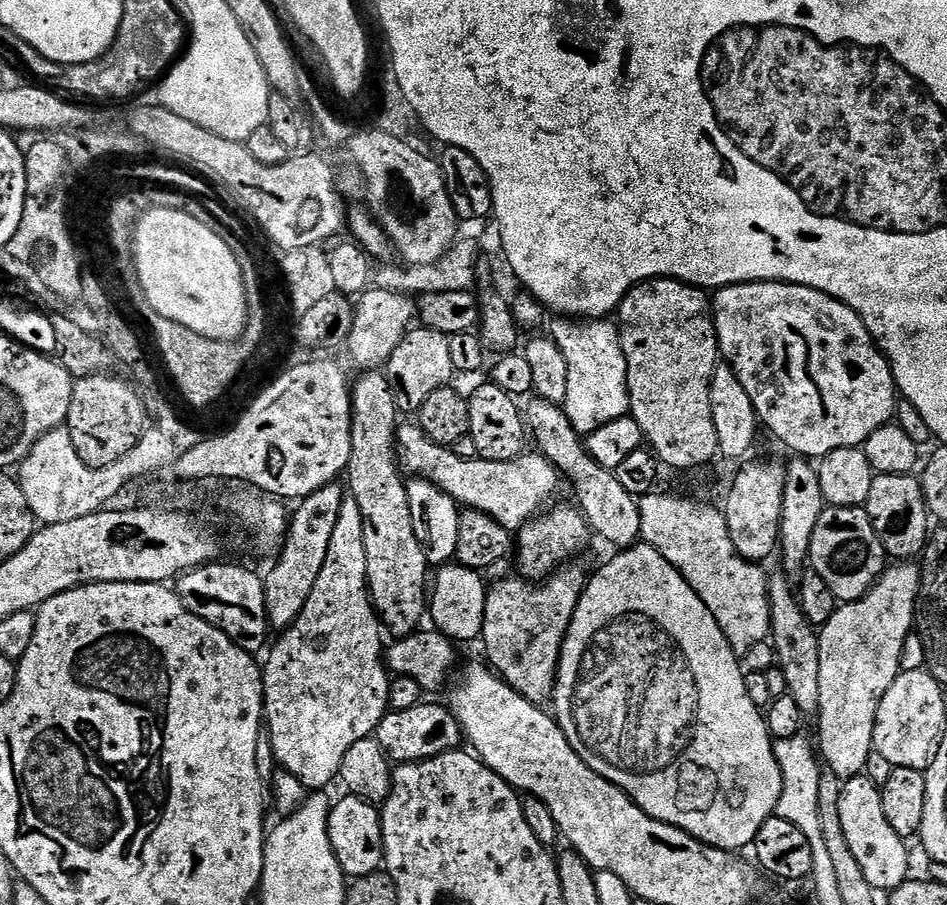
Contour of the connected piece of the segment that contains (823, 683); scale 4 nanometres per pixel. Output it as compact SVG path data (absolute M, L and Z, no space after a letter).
M896 562L885 567L876 585L861 600L849 600L837 607L836 613L819 629L822 666L818 673L818 698L820 699L820 744L818 752L823 763L835 776L847 778L861 775L867 760L874 751L874 722L878 718L878 706L886 698L886 690L902 671L903 643L914 632L916 600L920 597L920 568L912 562Z

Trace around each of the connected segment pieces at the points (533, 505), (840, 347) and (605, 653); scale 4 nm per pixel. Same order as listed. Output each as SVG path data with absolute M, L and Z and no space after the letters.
M401 423L396 429L396 459L403 471L409 477L429 480L434 486L438 486L450 498L456 500L457 505L465 509L473 508L498 522L504 529L513 534L520 531L530 520L536 519L545 511L548 502L555 501L562 477L546 457L539 454L525 454L514 458L513 461L488 461L482 459L467 460L458 455L451 447L436 444L420 427L419 423Z
M754 280L747 284L728 284L711 297L710 303L721 357L732 367L734 374L738 374L738 382L742 382L742 386L746 386L746 394L750 394L750 402L754 402L757 421L763 427L765 424L792 451L792 454L800 458L823 458L834 450L859 448L867 442L870 434L874 434L874 430L893 423L898 393L892 366L888 359L880 353L872 335L866 330L862 318L850 306L846 306L842 301L835 300L833 296L827 296L825 292L819 292L810 286L785 284L783 280Z
M637 542L631 548L615 553L609 564L604 564L596 572L596 577L589 579L584 585L584 593L580 596L578 606L574 610L574 618L568 627L564 645L560 651L560 665L556 671L556 691L554 693L554 719L566 734L570 746L602 778L616 784L629 798L637 804L650 818L661 820L688 832L696 840L708 844L712 848L723 848L725 852L735 853L736 848L744 848L755 841L758 830L762 830L762 822L776 815L778 798L782 798L782 770L778 770L778 762L774 758L774 743L768 732L768 721L765 713L751 702L746 692L745 669L738 653L730 646L726 634L718 626L714 614L698 598L698 594L682 578L680 571L658 550L649 544Z

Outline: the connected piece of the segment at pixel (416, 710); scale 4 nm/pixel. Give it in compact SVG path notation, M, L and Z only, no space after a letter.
M421 702L410 710L390 710L378 722L374 739L393 765L412 764L415 760L429 760L443 752L459 749L462 744L460 723L454 718L451 708L440 704Z

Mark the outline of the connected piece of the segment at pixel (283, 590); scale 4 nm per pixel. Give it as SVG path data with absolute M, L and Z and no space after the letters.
M333 482L322 486L322 490L305 496L295 505L296 513L291 513L288 530L279 545L280 557L264 576L268 623L273 629L289 628L300 617L306 606L306 598L310 598L310 590L314 590L314 582L318 582L318 574L322 574L326 550L330 550L330 537L338 522L338 510L346 495L345 489L341 485L340 489L338 485L339 483Z

